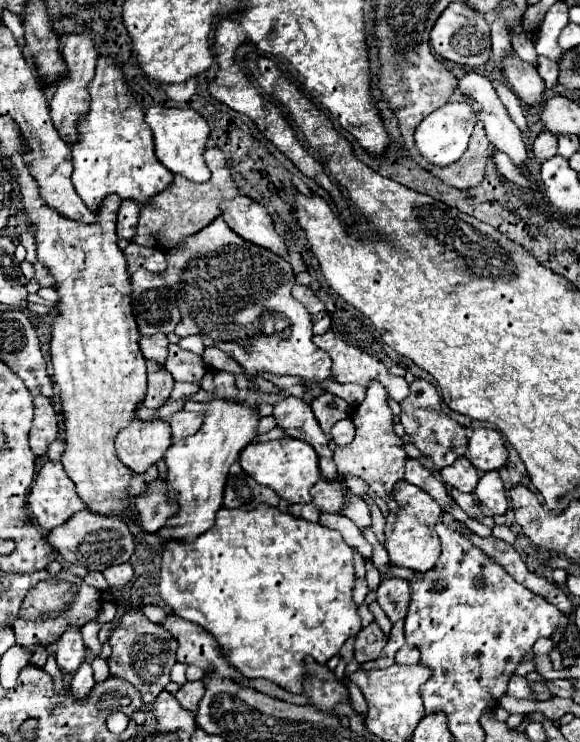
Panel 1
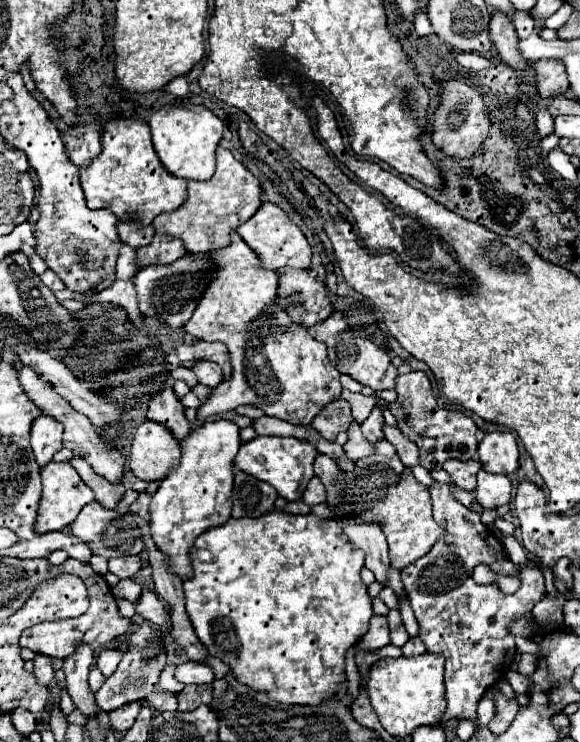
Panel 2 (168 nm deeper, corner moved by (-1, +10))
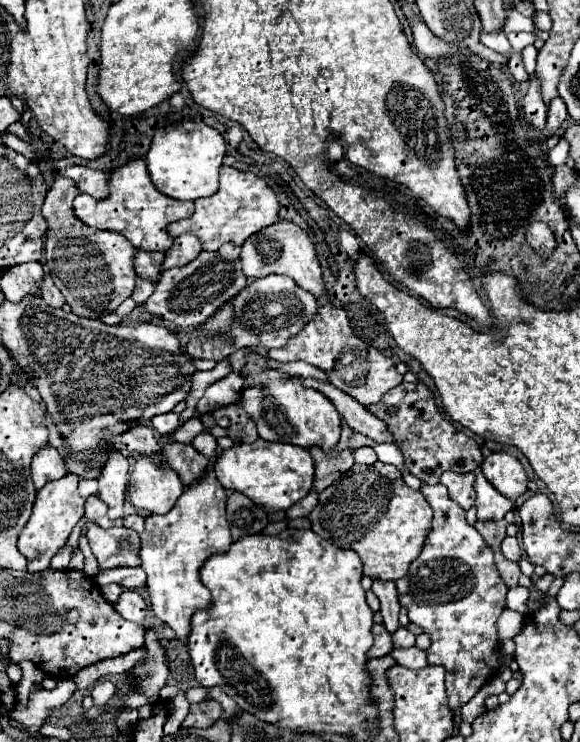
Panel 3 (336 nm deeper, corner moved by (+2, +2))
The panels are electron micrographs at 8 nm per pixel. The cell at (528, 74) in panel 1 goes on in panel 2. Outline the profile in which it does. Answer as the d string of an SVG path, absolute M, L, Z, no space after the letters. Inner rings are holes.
M491 9L489 33L491 33L491 41L495 43L495 47L499 51L499 59L503 63L511 65L513 69L529 67L529 63L517 51L517 31L515 31L513 23L509 21L509 17L505 17L505 13L497 13L495 9Z

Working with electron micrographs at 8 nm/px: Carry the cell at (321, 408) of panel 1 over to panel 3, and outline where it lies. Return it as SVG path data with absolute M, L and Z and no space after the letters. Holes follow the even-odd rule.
M308 447L314 465L316 465L316 477L314 477L314 489L320 493L324 491L330 483L334 483L344 471L348 471L354 465L352 455L348 455L348 451L340 451L340 449L332 449L332 451L324 451L320 447Z

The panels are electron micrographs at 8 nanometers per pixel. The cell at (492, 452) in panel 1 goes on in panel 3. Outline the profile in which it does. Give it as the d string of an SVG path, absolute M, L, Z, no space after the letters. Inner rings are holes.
M494 451L488 457L484 457L482 465L480 465L484 477L500 491L506 493L506 497L516 499L518 495L522 495L528 487L528 477L522 469L522 463L504 453L504 451Z

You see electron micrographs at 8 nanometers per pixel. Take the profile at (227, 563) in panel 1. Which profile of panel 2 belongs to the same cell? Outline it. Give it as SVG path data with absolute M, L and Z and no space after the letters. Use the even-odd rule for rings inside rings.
M273 511L273 513L263 515L263 517L257 517L257 519L251 519L251 517L229 519L225 525L205 531L205 533L195 541L195 547L193 547L193 551L191 551L191 561L193 561L193 577L183 583L183 589L185 589L187 613L189 613L189 619L191 619L191 623L193 623L193 629L195 629L195 633L197 633L197 637L199 637L199 641L207 647L209 655L221 659L221 661L229 667L229 673L231 673L237 681L241 681L241 685L247 685L247 687L253 689L253 691L263 691L267 697L273 697L273 701L281 701L281 703L285 703L285 705L319 705L321 701L331 699L333 695L337 695L341 683L347 679L347 677L345 677L345 655L347 655L347 649L353 647L353 645L367 633L367 629L369 629L369 619L373 617L373 609L371 609L371 597L369 597L369 593L367 593L367 585L361 581L361 575L359 575L359 571L361 571L361 567L363 567L363 553L361 553L361 549L355 549L355 547L353 547L353 543L349 541L349 537L345 537L343 529L341 529L333 519L319 519L319 517L313 515L313 513L309 513L309 515L287 515L287 513L283 513L283 511Z

